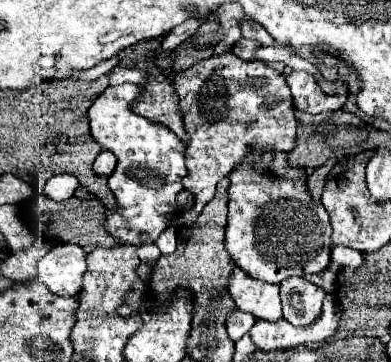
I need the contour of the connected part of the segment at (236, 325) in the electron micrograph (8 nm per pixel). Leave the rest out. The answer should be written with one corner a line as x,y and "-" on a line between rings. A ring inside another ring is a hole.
234,311
230,315
230,319
226,321
226,329
228,329
228,335
232,341
238,341
240,337
243,337
244,333
248,333
252,329
252,325
256,323
256,319
252,315
246,315
246,313
240,313
240,311

